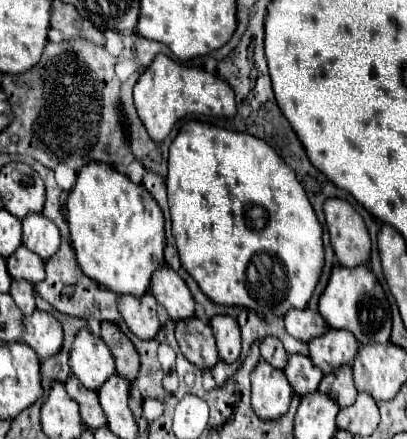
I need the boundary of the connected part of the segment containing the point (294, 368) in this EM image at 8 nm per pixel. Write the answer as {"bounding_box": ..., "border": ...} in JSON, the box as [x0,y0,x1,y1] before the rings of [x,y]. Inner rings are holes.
{"bounding_box":[285,354,323,396],"border":[[[291,354],[289,356],[287,366],[285,366],[285,374],[287,374],[291,388],[299,396],[315,392],[321,378],[323,378],[323,372],[317,366],[313,366],[309,356],[303,356],[303,354]]]}

